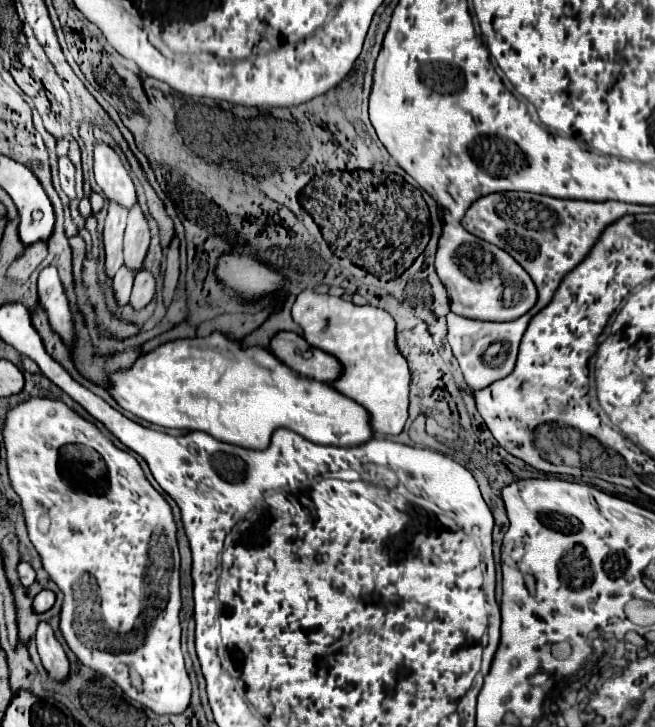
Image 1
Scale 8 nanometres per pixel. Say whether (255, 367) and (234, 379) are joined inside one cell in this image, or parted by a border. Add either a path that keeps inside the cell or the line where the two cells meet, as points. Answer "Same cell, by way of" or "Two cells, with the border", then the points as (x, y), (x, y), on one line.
Same cell, by way of (244, 369)

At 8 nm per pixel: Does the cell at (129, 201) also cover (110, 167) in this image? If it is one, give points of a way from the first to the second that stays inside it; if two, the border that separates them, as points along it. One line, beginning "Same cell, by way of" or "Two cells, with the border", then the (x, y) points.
Same cell, by way of (117, 184)

